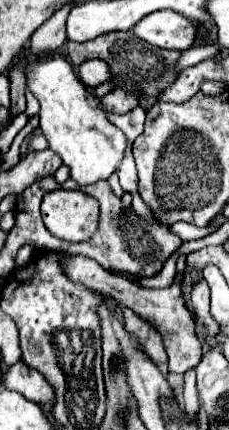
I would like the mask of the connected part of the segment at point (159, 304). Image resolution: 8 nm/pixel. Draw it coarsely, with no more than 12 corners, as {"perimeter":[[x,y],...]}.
{"perimeter":[[64,254],[68,278],[112,296],[162,334],[170,372],[202,358],[180,292],[144,288],[96,260]]}

